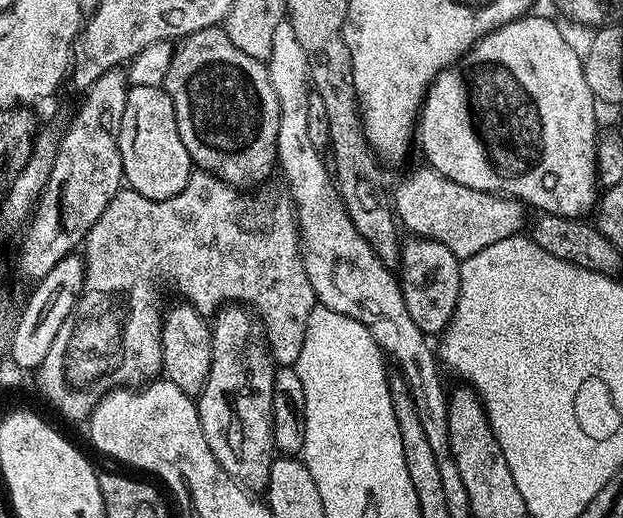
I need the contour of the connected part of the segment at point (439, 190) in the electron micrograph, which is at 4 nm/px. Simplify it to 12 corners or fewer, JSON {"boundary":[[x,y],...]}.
{"boundary":[[433,169],[401,179],[404,231],[462,260],[524,229],[518,198]]}

